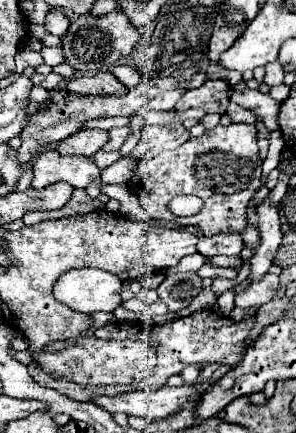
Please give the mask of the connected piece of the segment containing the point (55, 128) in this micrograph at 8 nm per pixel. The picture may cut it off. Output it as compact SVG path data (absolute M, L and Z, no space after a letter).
M144 82L130 90L124 96L74 96L74 94L62 94L56 92L52 96L52 102L46 102L46 106L36 112L30 120L30 124L24 128L22 136L22 146L18 148L18 160L20 164L30 162L36 154L40 154L44 148L48 148L52 142L62 142L70 134L78 132L82 128L82 122L92 120L92 118L104 118L104 116L132 116L140 108L150 108L150 110L170 110L174 104L182 98L186 90L174 88L174 90L160 90L152 82Z

